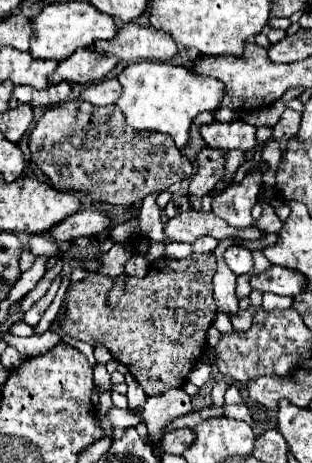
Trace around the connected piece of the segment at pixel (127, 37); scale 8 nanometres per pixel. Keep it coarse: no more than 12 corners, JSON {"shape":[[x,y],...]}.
{"shape":[[124,25],[98,53],[122,61],[172,61],[172,35]]}

